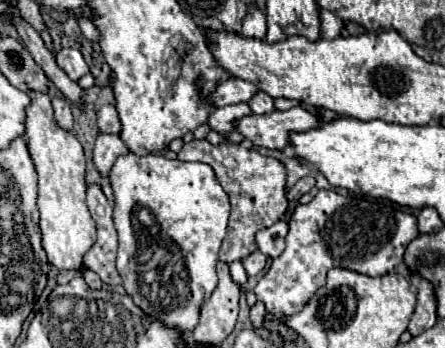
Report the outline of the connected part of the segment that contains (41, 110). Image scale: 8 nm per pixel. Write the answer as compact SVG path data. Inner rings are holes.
M29 92L31 104L27 106L27 118L25 118L25 142L29 156L35 164L37 176L39 176L39 228L43 234L43 248L47 252L49 262L59 270L69 268L81 268L83 254L93 246L95 242L95 222L89 214L89 208L85 204L85 156L83 146L79 140L59 128L59 124L53 118L53 106L51 98L39 92Z

